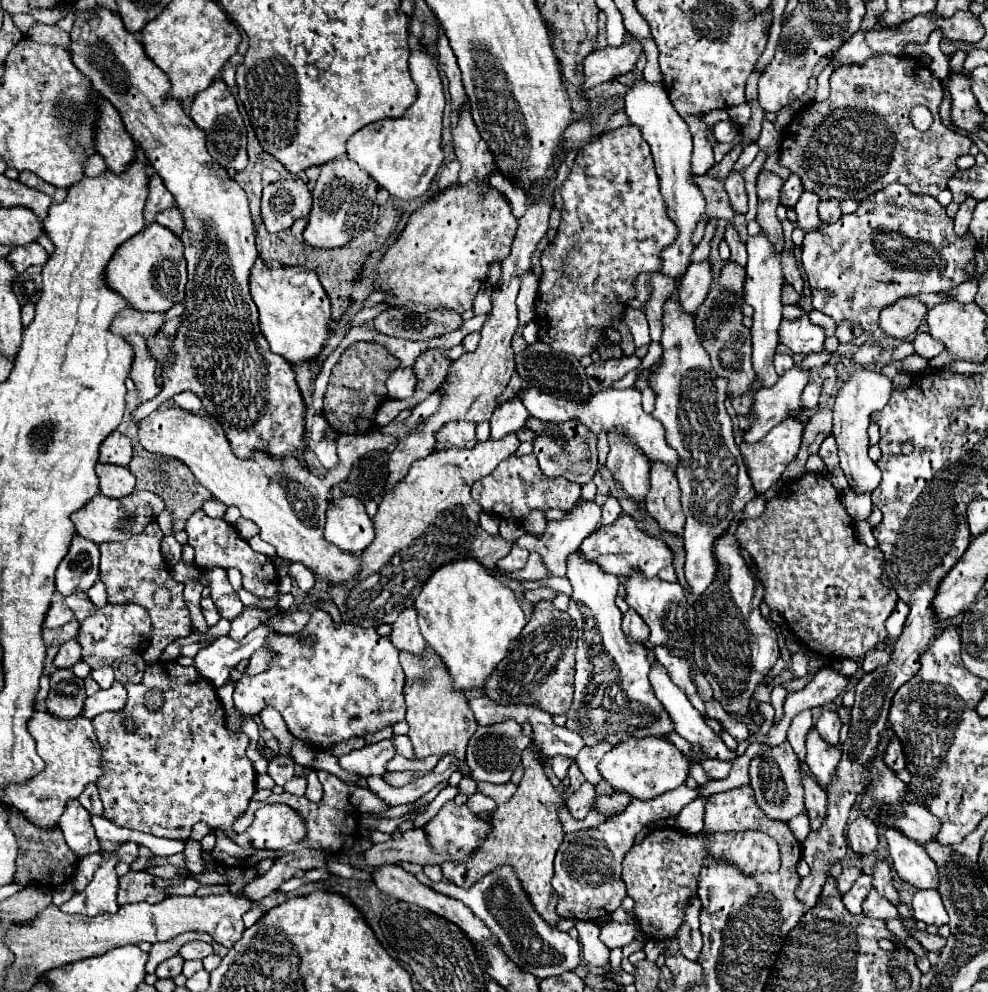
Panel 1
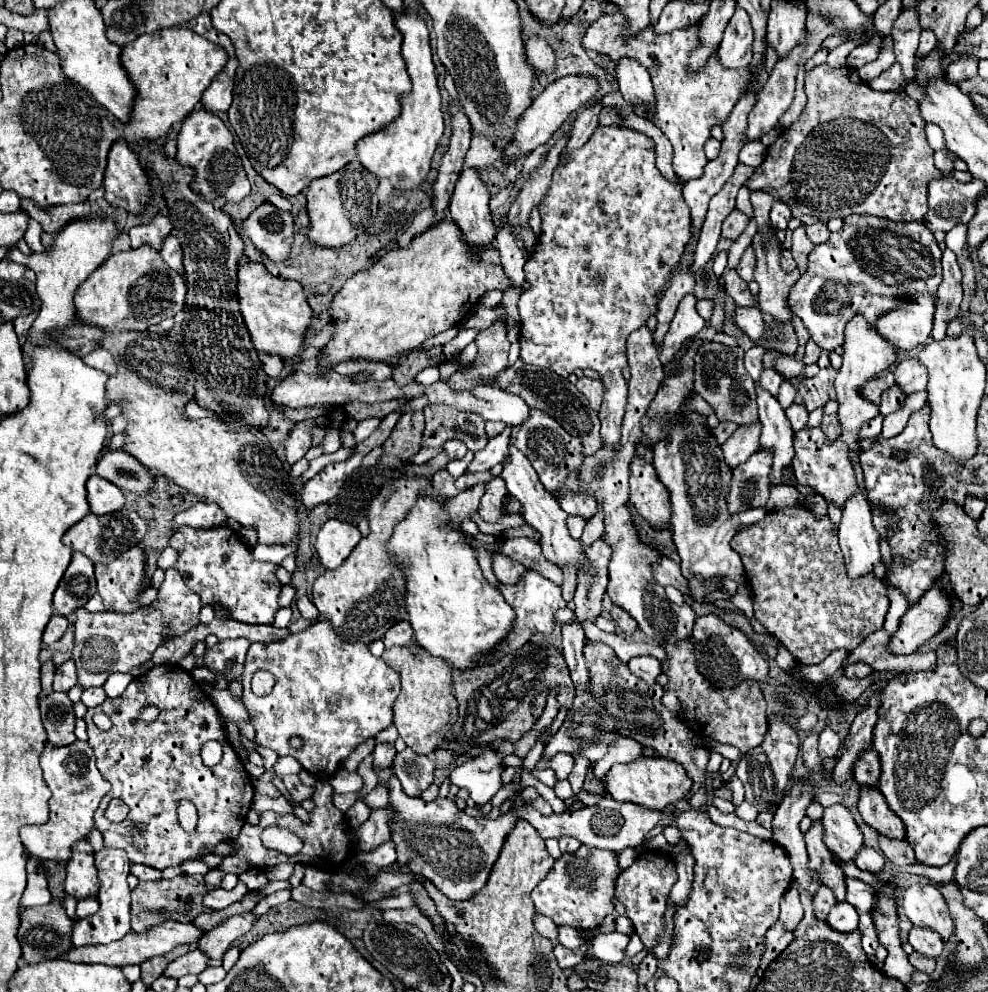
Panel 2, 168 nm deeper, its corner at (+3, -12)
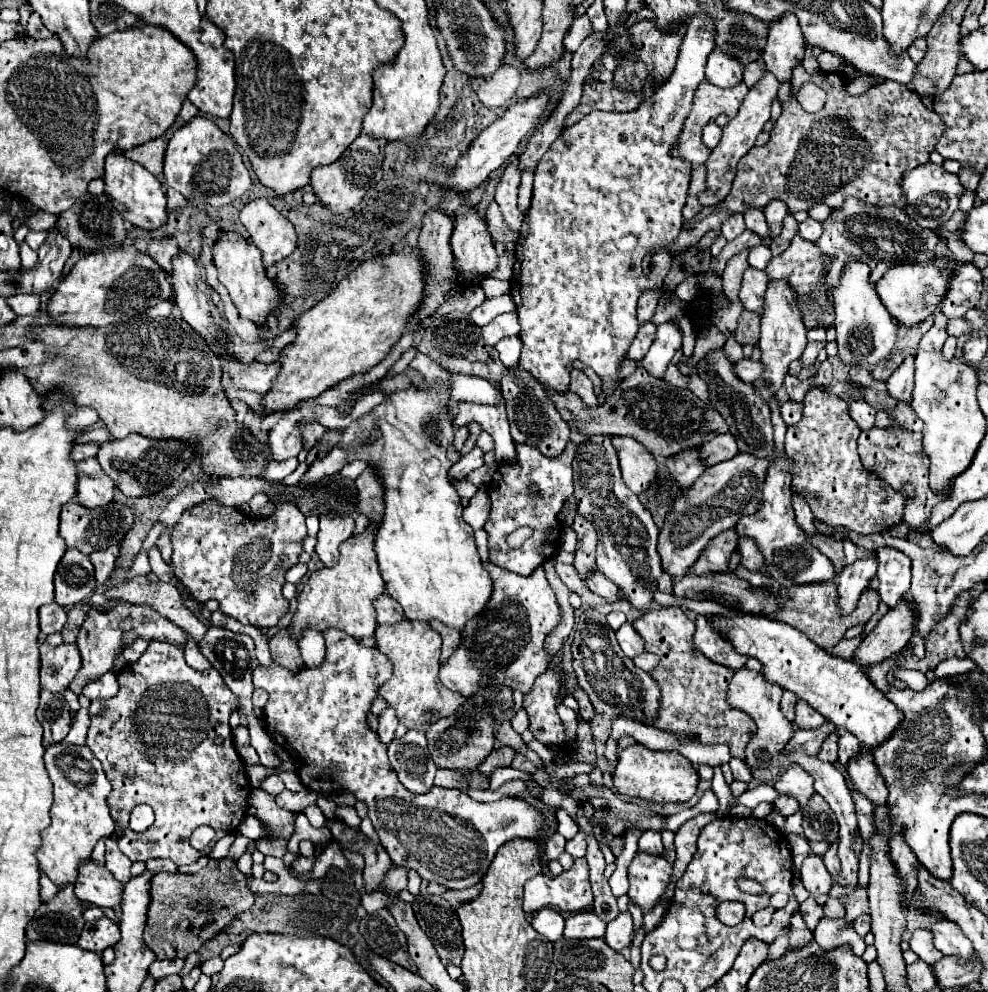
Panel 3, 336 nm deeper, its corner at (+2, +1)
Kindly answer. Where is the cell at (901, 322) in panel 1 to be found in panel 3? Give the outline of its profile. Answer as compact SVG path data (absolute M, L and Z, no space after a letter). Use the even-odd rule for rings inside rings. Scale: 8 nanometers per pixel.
M936 258L932 264L904 264L890 268L876 284L876 292L882 300L882 304L892 312L892 318L898 324L904 326L918 326L922 320L926 320L942 302L946 290L948 290L948 280L954 272L954 262L946 258Z

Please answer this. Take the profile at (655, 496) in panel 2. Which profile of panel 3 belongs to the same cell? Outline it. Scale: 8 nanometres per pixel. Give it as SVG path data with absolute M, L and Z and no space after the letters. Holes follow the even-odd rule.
M614 436L614 446L618 450L626 486L634 494L646 492L646 488L650 488L650 484L654 482L654 472L658 470L656 458L650 456L650 452L646 452L646 448L630 436Z

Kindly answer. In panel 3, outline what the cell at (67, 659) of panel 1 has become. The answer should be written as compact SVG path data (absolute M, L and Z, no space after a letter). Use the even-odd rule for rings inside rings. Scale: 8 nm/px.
M60 644L60 646L40 646L40 682L42 688L50 692L62 692L68 688L76 672L80 670L80 652L76 644Z

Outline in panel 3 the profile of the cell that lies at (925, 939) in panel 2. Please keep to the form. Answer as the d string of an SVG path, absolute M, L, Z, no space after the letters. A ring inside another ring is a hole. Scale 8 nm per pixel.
M920 928L920 930L916 930L914 934L912 934L912 938L910 938L910 948L926 962L926 964L936 964L940 958L942 958L942 954L934 948L934 944L932 944L932 934L930 934L930 930L928 928Z

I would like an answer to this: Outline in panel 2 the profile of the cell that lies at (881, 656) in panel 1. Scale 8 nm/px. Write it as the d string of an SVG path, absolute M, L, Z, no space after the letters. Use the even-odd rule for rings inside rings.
M857 661L857 663L849 663L849 665L845 667L845 677L849 677L849 679L863 679L863 677L867 677L871 671L873 671L871 665L867 665L867 663L863 663L863 661Z

